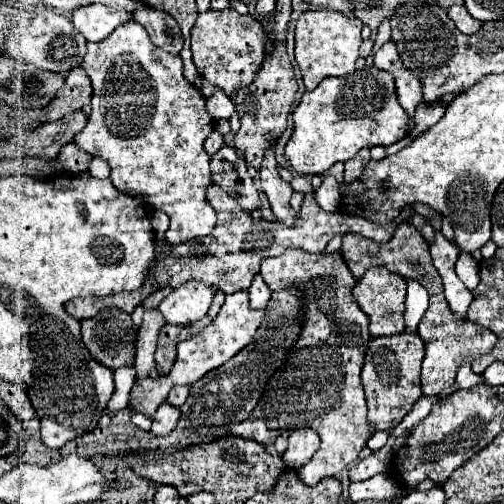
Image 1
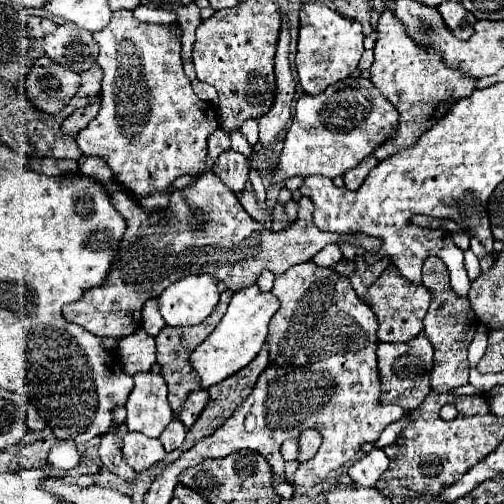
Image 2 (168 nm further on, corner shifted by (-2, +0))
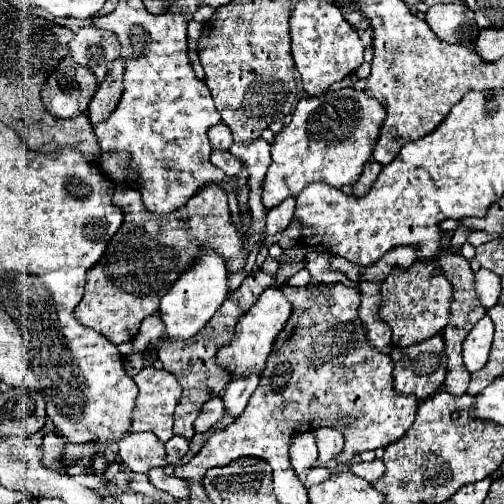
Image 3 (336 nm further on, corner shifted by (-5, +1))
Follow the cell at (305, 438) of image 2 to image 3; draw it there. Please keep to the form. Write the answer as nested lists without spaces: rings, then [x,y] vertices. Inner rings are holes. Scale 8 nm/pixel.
[[[316,428],[314,430],[314,436],[316,436],[318,452],[320,452],[320,456],[318,456],[320,462],[332,460],[344,448],[344,436],[338,430],[332,430],[332,428]]]

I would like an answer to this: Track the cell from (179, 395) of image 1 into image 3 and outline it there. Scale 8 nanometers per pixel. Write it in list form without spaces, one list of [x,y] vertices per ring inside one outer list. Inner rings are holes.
[[[212,398],[212,402],[206,402],[200,416],[194,422],[194,430],[196,432],[210,432],[212,426],[216,426],[220,422],[220,418],[224,416],[224,402],[222,398]]]

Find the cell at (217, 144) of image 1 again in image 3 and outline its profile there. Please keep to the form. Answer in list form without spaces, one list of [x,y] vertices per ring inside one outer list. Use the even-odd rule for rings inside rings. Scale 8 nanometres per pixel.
[[[218,122],[210,128],[210,144],[214,150],[228,150],[230,148],[232,134],[224,122]]]

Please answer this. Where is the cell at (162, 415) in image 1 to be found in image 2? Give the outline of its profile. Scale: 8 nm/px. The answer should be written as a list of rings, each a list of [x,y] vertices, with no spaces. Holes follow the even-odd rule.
[[[173,419],[173,421],[165,427],[165,431],[159,435],[159,441],[163,443],[165,451],[173,451],[173,449],[181,447],[181,443],[183,443],[183,439],[185,439],[185,431],[187,431],[187,427],[185,427],[179,419]]]

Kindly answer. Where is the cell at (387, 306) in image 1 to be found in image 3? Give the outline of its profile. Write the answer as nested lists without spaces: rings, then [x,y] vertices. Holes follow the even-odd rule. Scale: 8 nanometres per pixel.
[[[436,260],[414,262],[412,270],[392,270],[392,274],[380,286],[380,310],[378,316],[392,330],[392,346],[406,348],[440,334],[448,324],[448,280],[442,274]]]

